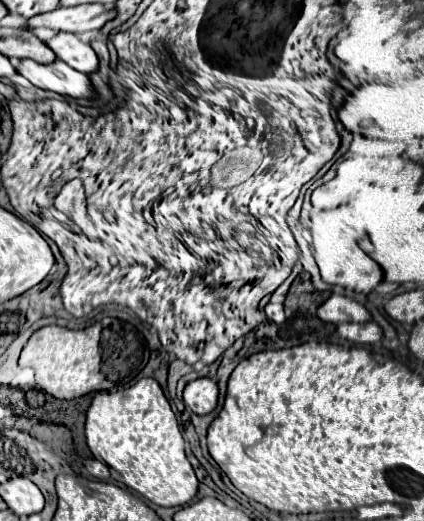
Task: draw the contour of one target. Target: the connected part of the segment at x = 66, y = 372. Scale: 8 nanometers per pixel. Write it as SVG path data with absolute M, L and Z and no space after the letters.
M93 324L83 330L69 330L61 326L43 326L25 344L19 364L35 370L37 386L59 400L81 398L89 392L103 390L105 376L101 374L101 352L99 352L101 324Z

